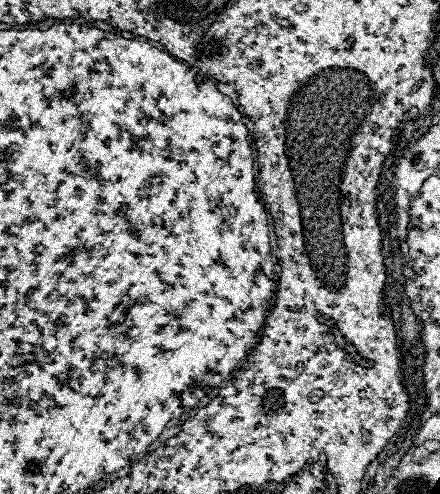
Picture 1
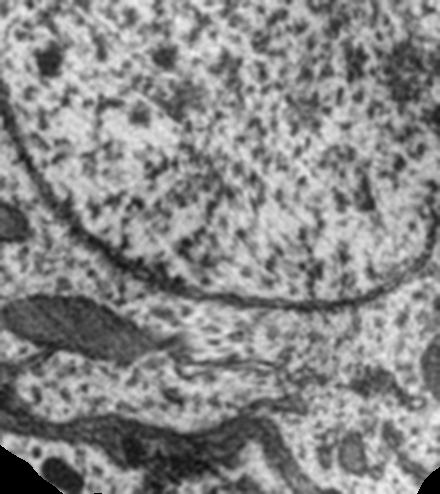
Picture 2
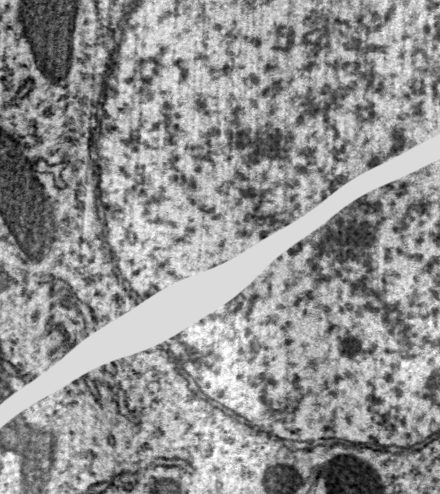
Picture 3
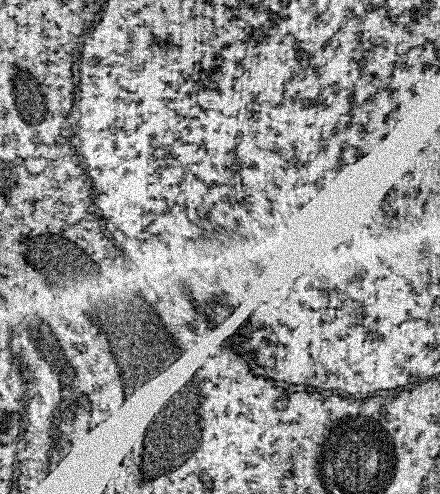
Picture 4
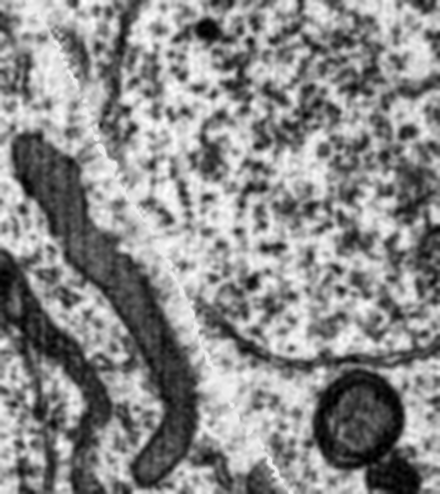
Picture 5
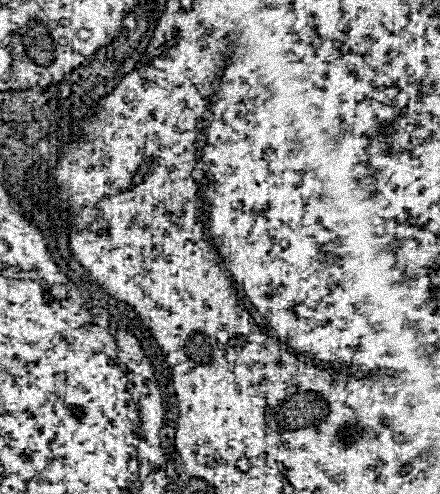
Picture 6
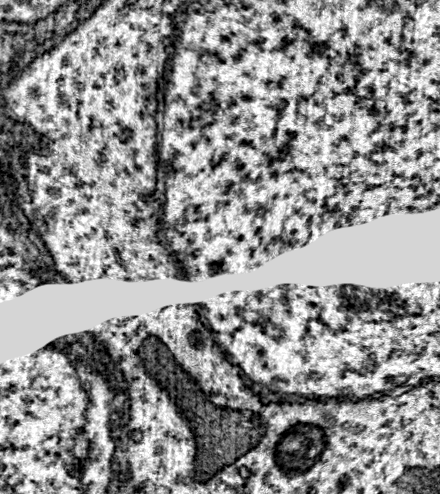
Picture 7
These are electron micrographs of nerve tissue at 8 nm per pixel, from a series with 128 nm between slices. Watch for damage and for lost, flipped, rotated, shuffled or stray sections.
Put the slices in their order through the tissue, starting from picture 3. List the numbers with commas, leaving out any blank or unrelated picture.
3, 2, 5, 4, 1, 7, 6

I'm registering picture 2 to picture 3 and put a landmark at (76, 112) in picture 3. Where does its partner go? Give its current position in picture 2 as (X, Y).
(34, 229)

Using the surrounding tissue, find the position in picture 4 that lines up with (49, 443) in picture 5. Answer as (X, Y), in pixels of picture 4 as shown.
(3, 427)

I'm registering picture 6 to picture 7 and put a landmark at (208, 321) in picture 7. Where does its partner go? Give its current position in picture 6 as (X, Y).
(252, 321)

